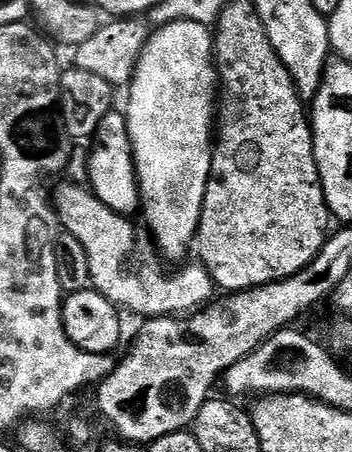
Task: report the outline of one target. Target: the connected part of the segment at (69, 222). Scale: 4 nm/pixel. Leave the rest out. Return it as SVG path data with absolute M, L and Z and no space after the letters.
M65 182L54 188L54 207L59 227L82 242L90 262L91 287L120 310L129 308L140 318L183 316L199 312L214 299L212 275L207 268L193 262L189 268L168 272L169 265L147 239L140 240L127 215L110 210L87 187Z

